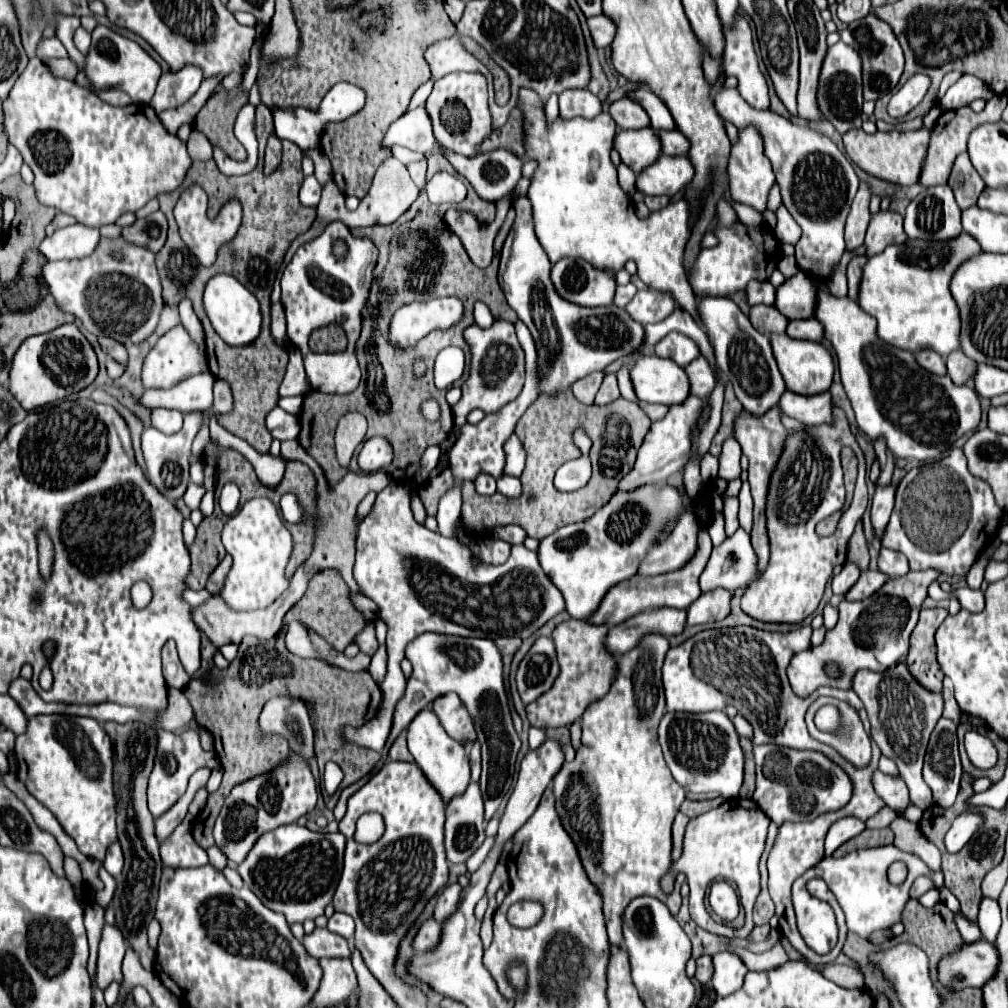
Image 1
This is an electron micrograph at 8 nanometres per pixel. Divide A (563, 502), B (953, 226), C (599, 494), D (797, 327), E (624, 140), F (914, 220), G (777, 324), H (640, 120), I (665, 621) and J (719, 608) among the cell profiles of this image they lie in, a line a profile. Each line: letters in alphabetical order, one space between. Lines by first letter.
A C
B F
D
E
G
H
I
J

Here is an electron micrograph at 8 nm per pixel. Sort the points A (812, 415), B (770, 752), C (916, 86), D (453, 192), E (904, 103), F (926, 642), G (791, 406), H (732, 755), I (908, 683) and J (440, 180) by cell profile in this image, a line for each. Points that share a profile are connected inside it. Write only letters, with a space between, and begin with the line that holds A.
A G
B
C E
D J
F
H
I

